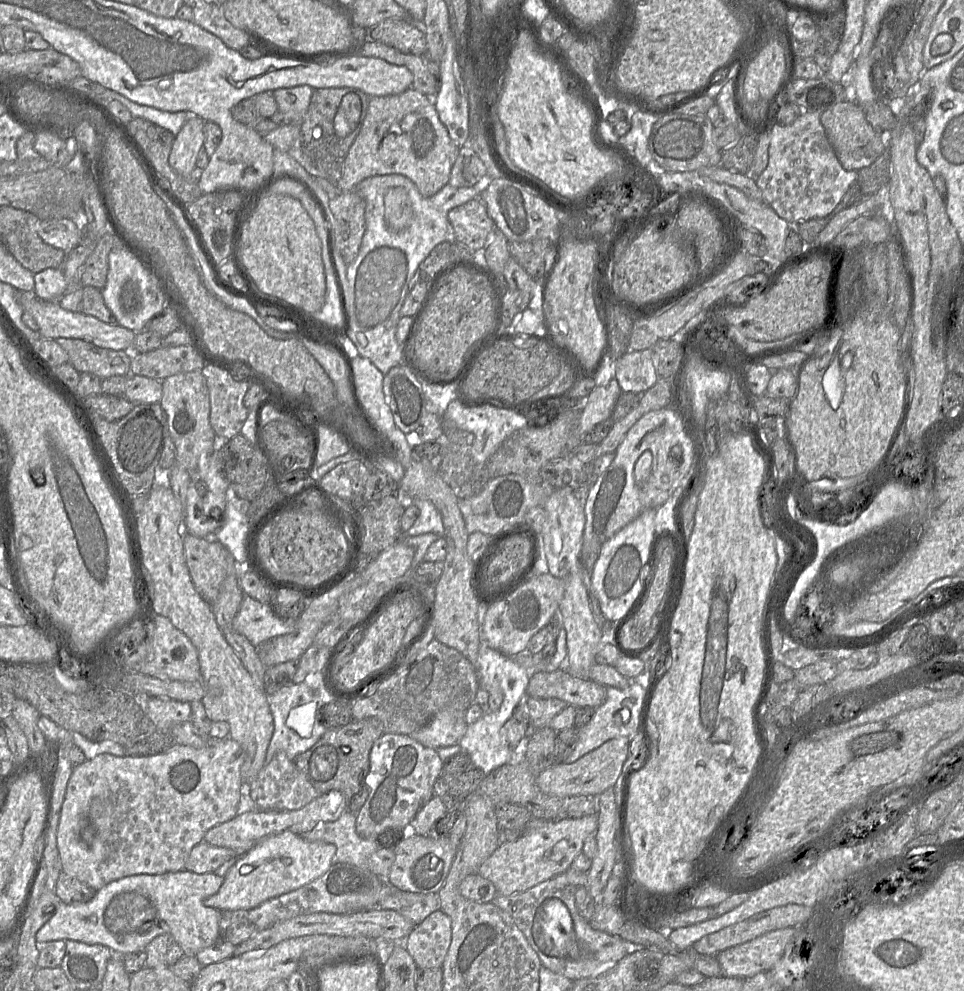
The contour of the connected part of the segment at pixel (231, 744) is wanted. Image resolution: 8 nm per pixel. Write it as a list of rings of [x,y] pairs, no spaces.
[[[230,737],[211,740],[204,748],[178,745],[148,756],[100,754],[74,766],[60,812],[57,847],[62,870],[94,891],[112,881],[138,874],[185,870],[191,850],[212,827],[234,819],[242,807],[241,767],[244,751]]]

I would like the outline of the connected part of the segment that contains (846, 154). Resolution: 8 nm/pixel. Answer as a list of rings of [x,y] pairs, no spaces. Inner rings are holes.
[[[854,100],[838,103],[821,113],[820,122],[840,164],[847,170],[859,171],[871,165],[886,150],[885,135],[870,125]]]

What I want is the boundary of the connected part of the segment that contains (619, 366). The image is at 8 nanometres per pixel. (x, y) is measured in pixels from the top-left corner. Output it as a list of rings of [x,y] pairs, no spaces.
[[[652,349],[627,351],[616,360],[615,379],[622,392],[643,393],[659,380]]]

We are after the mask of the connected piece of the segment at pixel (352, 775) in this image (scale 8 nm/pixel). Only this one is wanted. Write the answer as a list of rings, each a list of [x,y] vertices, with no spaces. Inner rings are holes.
[[[374,717],[353,719],[343,727],[328,727],[323,736],[309,750],[296,756],[292,762],[320,794],[333,790],[342,792],[347,799],[346,810],[348,809],[356,816],[369,796],[369,789],[363,787],[363,781],[370,771],[370,752],[375,741],[383,734],[384,727],[379,719]]]

